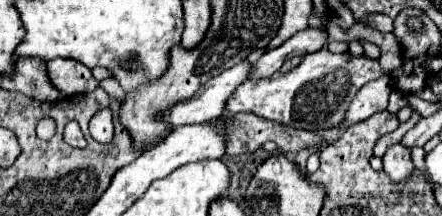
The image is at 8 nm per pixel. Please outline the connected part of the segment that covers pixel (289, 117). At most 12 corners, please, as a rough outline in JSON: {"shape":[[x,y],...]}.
{"shape":[[309,53],[241,83],[227,113],[321,133],[343,121],[379,61]]}

